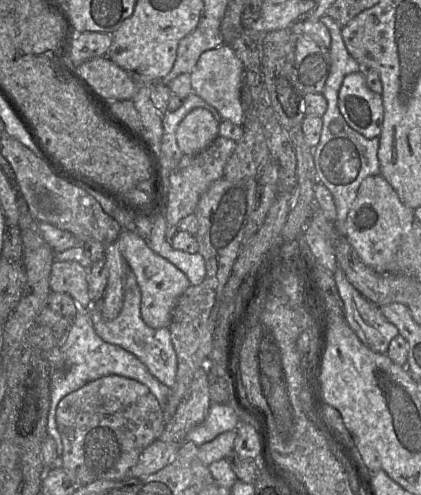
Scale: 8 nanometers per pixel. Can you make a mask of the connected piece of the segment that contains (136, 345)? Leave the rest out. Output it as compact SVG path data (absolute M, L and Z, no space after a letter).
M128 272L124 285L124 299L118 316L113 320L105 320L101 315L101 299L92 303L91 307L83 308L90 312L94 330L105 342L120 346L135 355L156 377L167 387L175 383L177 371L177 356L173 348L168 327L153 329L147 326L141 316L141 291L137 284L135 274Z

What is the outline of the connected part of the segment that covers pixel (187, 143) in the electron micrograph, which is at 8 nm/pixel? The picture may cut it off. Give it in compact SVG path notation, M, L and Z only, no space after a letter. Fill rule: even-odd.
M194 108L180 122L176 139L185 156L205 150L219 136L219 122L205 108Z

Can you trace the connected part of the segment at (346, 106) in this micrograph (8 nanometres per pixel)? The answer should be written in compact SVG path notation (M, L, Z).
M364 70L343 79L338 107L347 124L365 138L380 136L384 122L383 99L367 86Z

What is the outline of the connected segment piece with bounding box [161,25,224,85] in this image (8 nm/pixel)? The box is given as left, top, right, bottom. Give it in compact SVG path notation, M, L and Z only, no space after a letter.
M199 25L178 44L175 63L171 71L161 79L169 84L183 73L191 73L200 57L207 51L224 44L220 27L200 27Z

